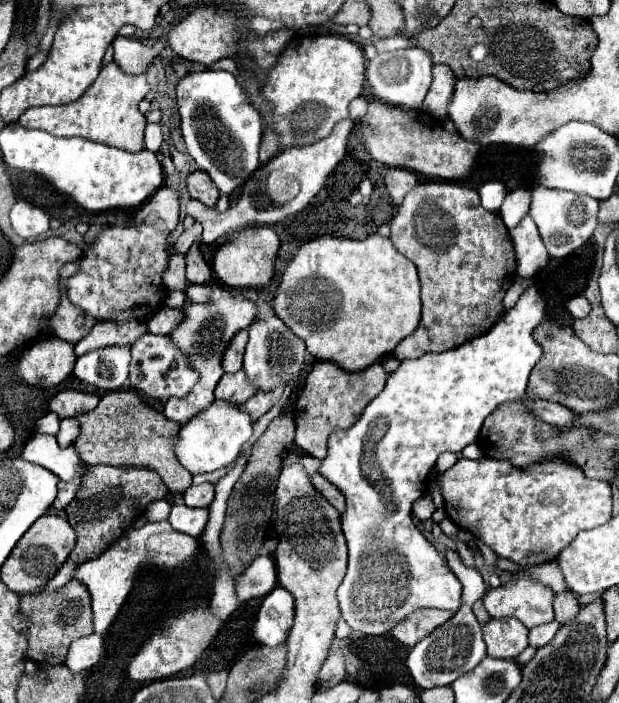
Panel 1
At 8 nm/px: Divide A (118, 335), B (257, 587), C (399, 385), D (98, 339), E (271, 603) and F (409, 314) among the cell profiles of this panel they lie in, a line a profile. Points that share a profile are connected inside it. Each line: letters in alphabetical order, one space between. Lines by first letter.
A D
B
C
E
F

